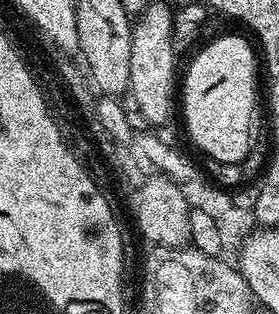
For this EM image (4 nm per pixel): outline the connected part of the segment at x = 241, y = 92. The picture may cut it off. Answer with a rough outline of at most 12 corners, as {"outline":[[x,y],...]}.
{"outline":[[241,36],[184,69],[185,128],[218,164],[249,153],[257,60]]}

